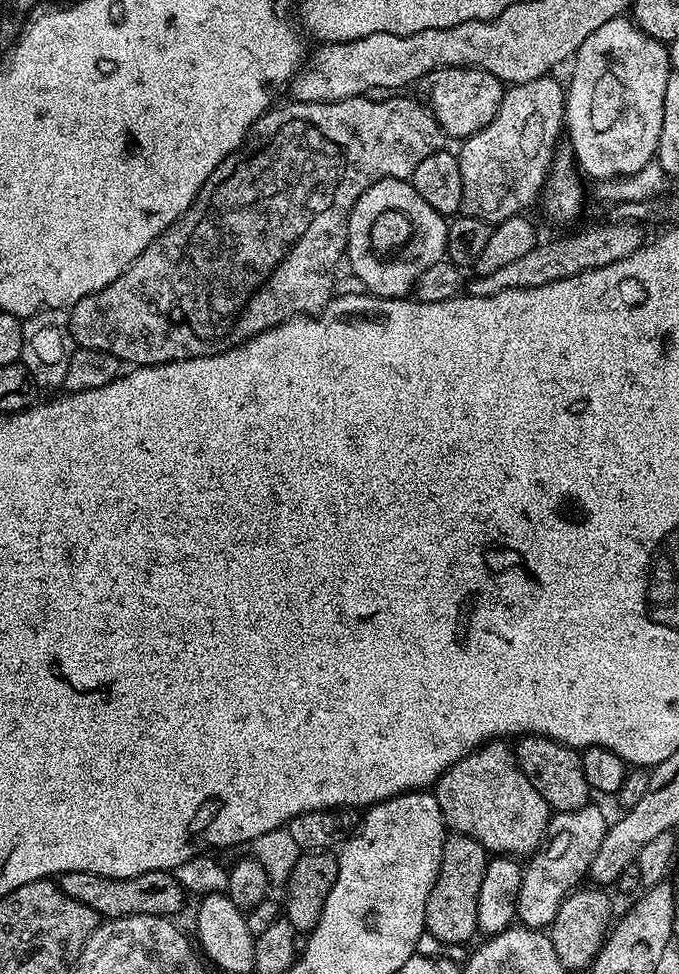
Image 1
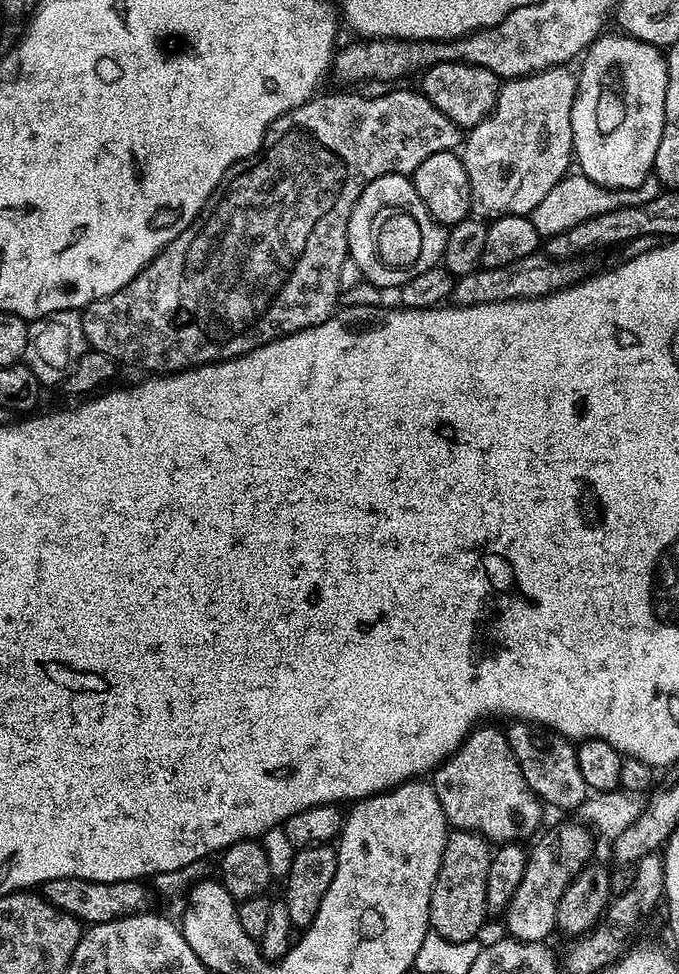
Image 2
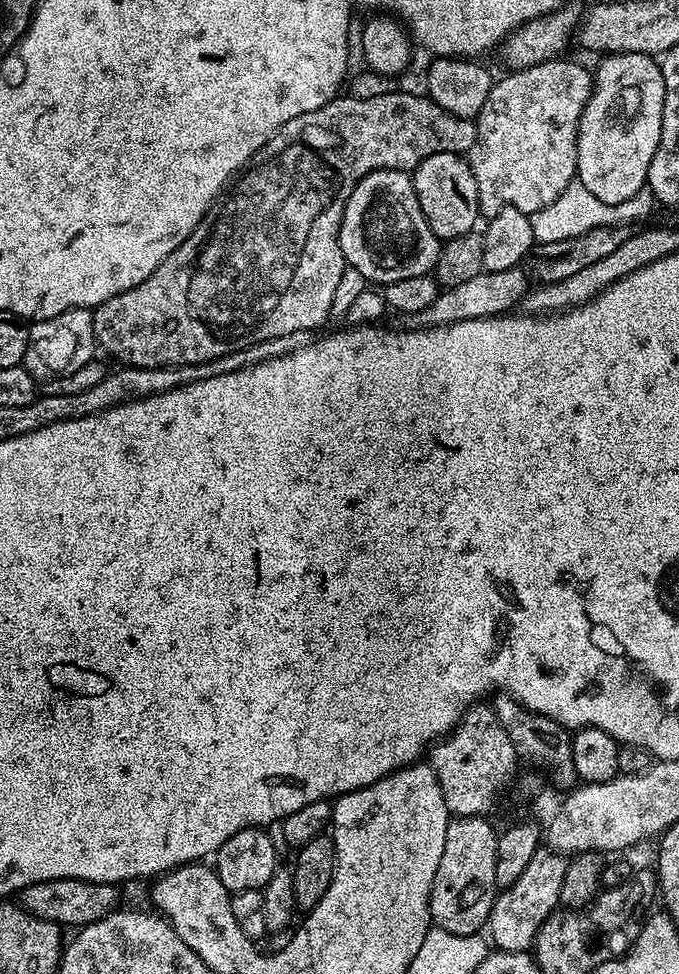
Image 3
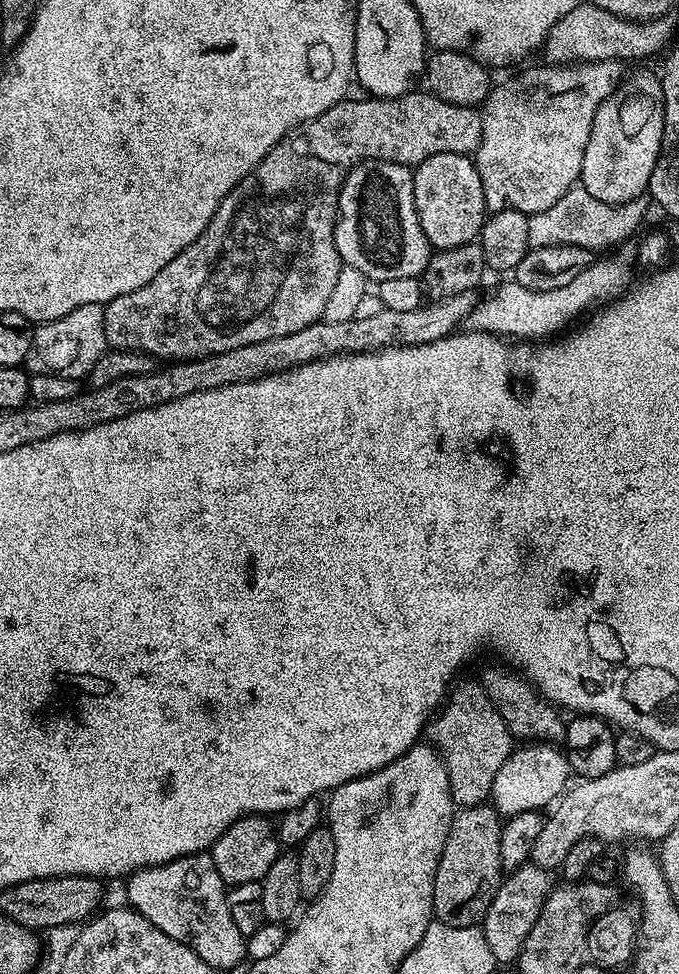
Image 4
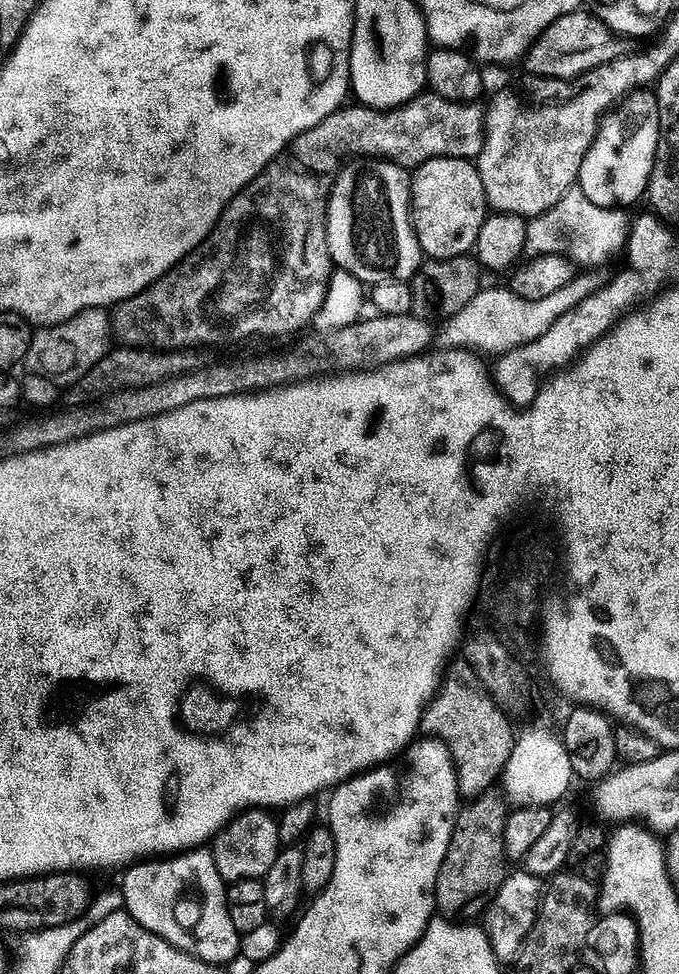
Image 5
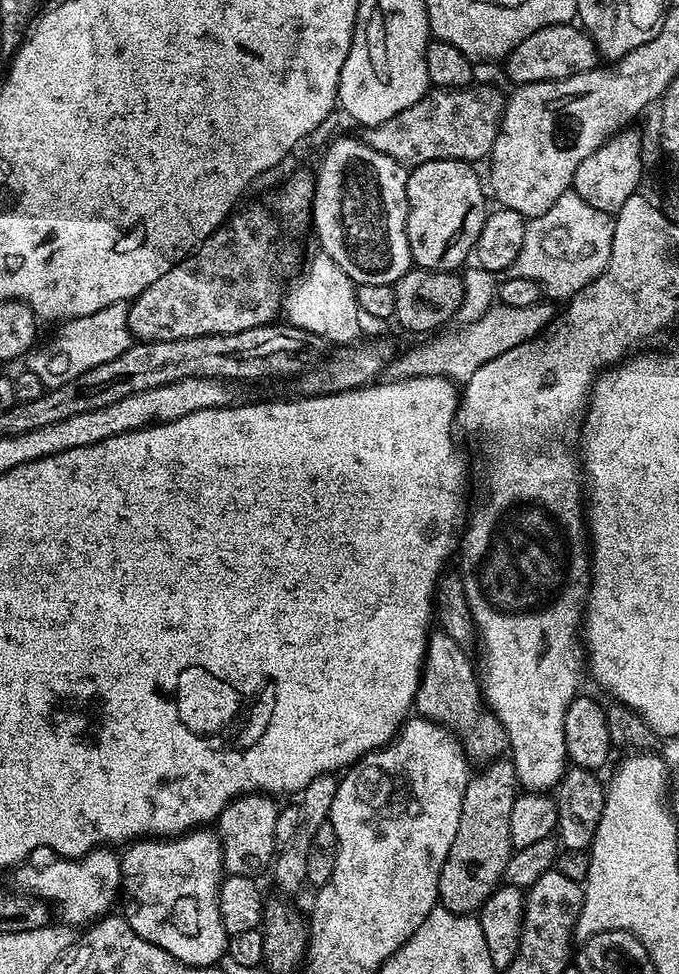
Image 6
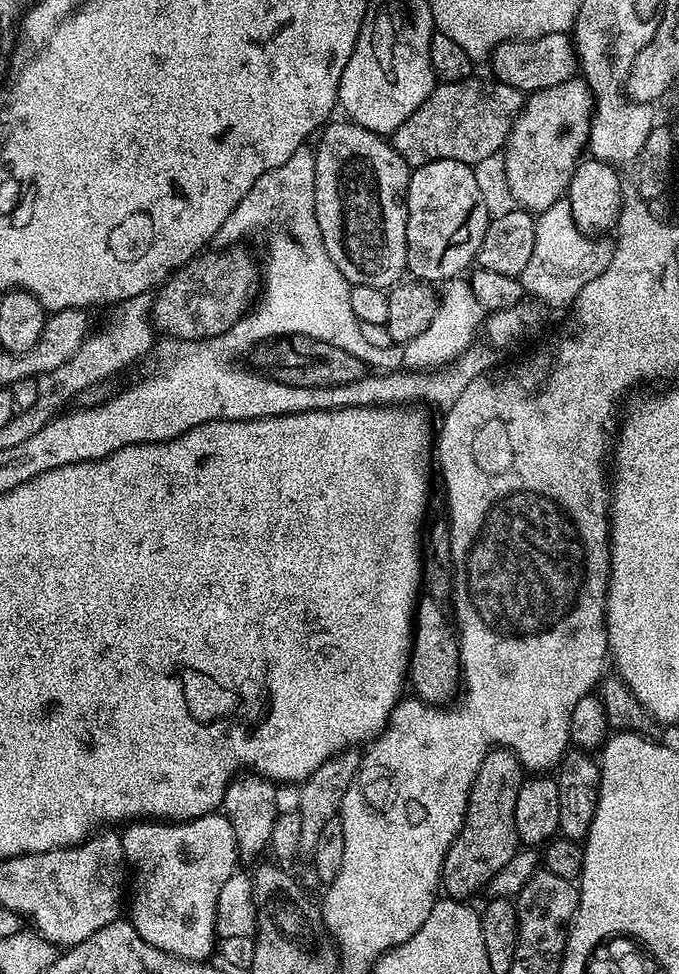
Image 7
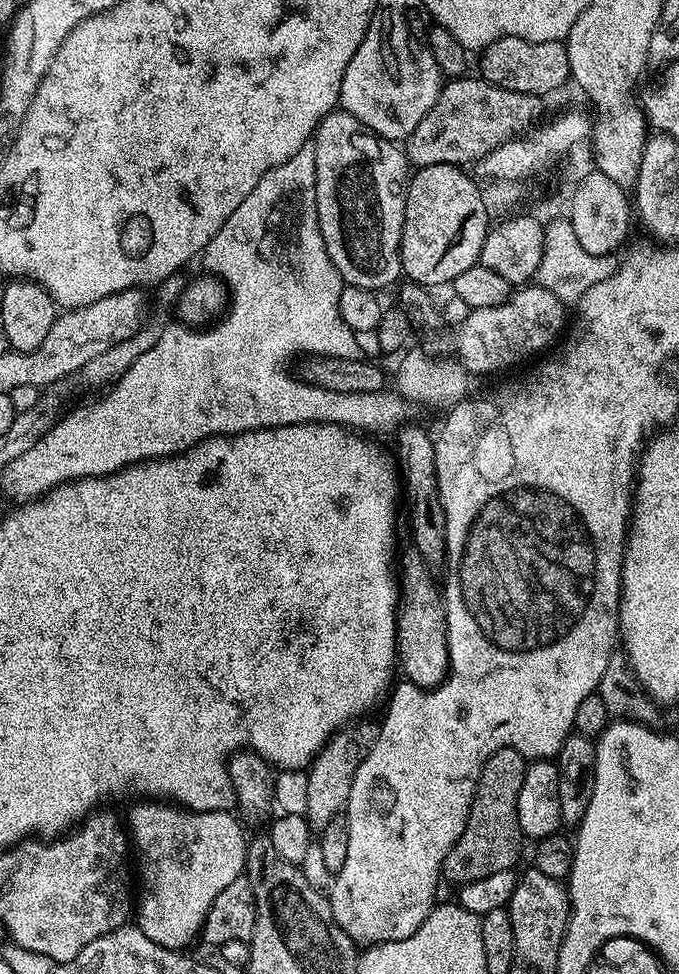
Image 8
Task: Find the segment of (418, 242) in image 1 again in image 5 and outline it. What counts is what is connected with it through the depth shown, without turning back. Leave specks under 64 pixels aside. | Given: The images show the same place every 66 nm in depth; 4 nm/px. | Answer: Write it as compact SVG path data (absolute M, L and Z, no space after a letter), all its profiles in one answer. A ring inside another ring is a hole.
M352 158L349 164L341 163L328 192L324 214L326 242L333 265L341 272L349 272L365 285L371 286L387 280L411 281L422 263L418 238L412 229L410 215L410 176L398 164L387 158Z

